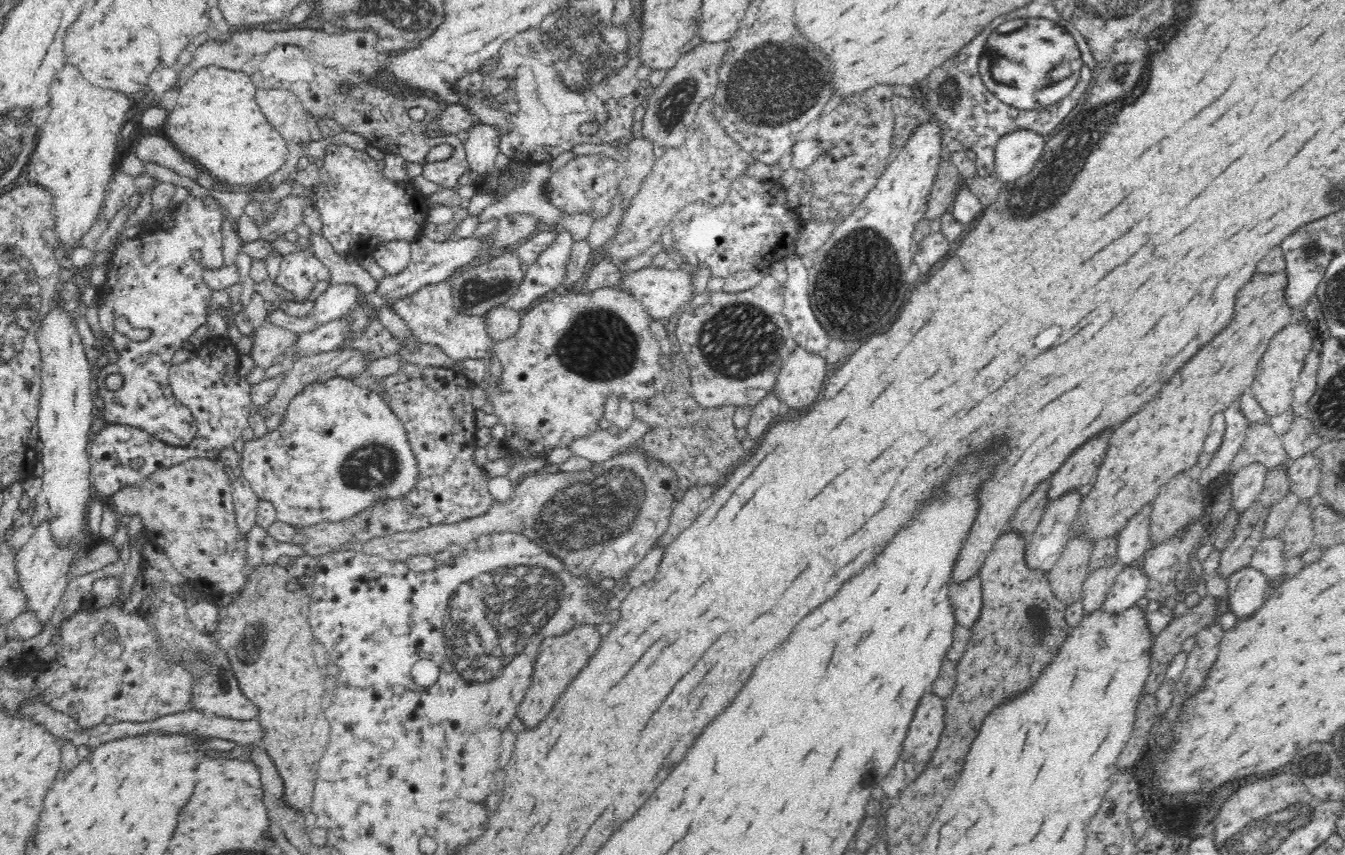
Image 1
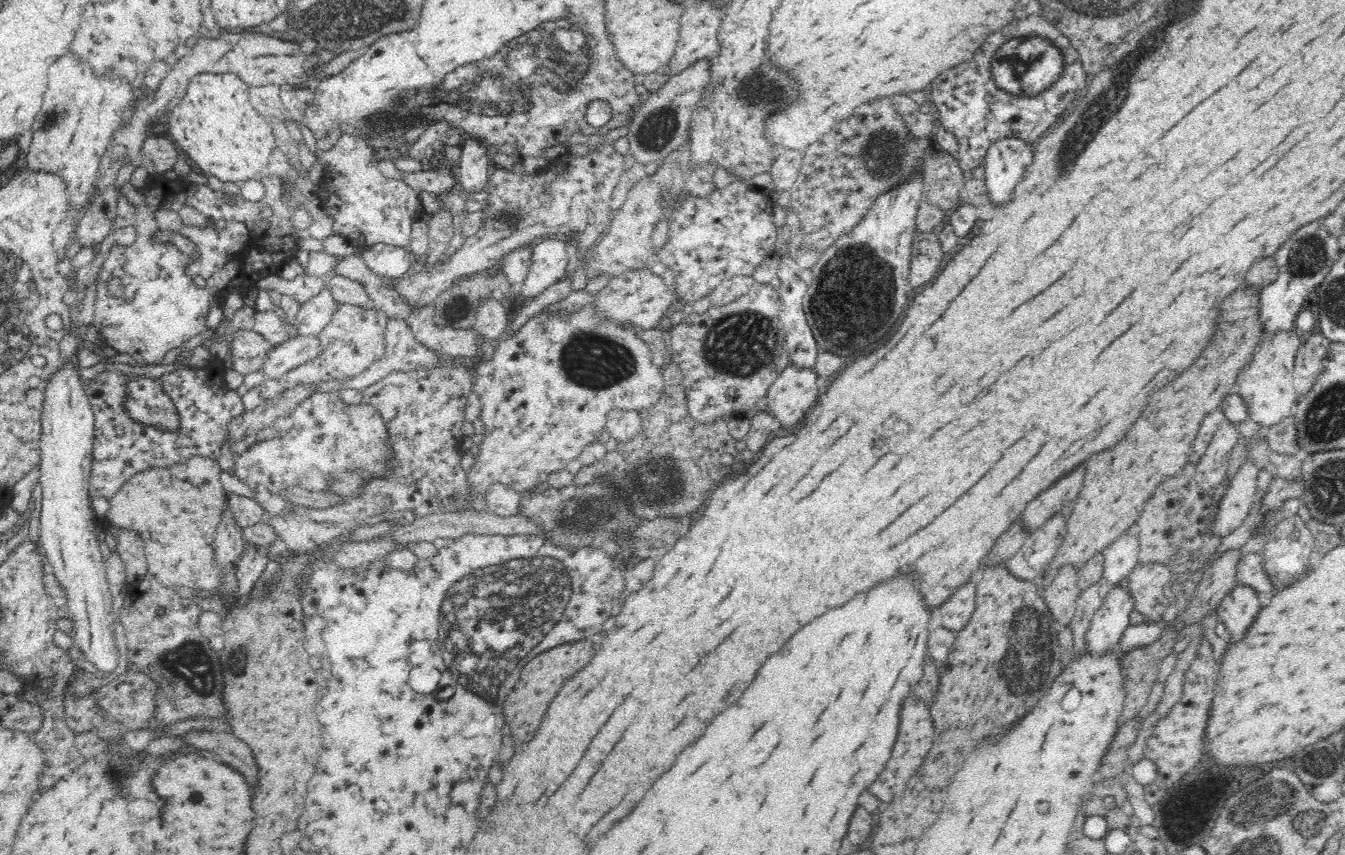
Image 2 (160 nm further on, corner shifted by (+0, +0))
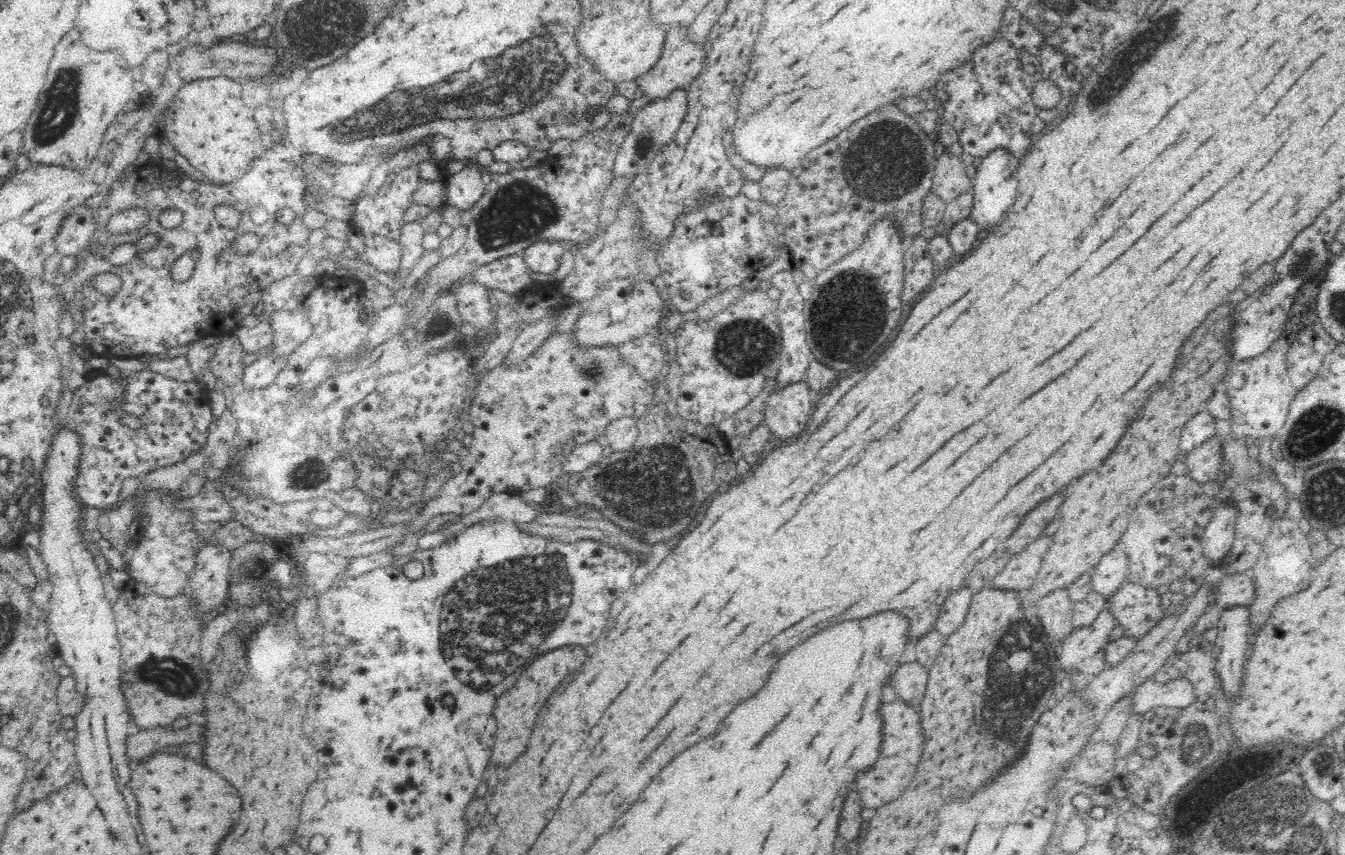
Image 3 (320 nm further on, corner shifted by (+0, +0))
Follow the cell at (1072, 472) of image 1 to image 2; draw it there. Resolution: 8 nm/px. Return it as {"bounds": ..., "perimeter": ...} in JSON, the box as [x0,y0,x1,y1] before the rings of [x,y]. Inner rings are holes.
{"bounds":[1022,466,1084,532],"perimeter":[[[1080,466],[1078,470],[1074,470],[1072,474],[1068,474],[1066,478],[1058,480],[1052,488],[1048,488],[1046,492],[1038,494],[1036,500],[1032,500],[1024,514],[1022,514],[1022,526],[1028,532],[1034,532],[1036,528],[1040,528],[1048,518],[1052,518],[1066,502],[1074,500],[1082,488],[1082,478],[1084,478],[1084,466]]]}

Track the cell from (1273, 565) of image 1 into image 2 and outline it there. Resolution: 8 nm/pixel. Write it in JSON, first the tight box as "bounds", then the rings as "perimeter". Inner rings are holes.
{"bounds":[1236,553,1272,595],"perimeter":[[[1243,553],[1236,564],[1236,586],[1252,587],[1256,595],[1266,594],[1272,590],[1272,584],[1264,570],[1262,553]]]}

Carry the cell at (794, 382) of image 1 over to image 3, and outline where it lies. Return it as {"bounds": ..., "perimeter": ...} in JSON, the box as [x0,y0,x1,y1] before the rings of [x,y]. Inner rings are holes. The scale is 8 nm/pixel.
{"bounds":[764,382,810,440],"perimeter":[[[806,382],[790,384],[788,388],[770,393],[765,402],[764,422],[780,440],[798,436],[810,420],[810,390]]]}

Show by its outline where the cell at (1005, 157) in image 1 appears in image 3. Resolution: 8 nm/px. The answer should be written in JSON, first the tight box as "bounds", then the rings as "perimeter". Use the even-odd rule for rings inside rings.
{"bounds":[970,149,1020,224],"perimeter":[[[1004,149],[993,150],[983,157],[982,163],[977,167],[977,173],[971,179],[973,182],[973,200],[970,216],[982,224],[1000,224],[1006,216],[1006,210],[1016,202],[1016,192],[1018,192],[1018,180],[1016,176],[1010,172],[1012,168],[1018,168],[1016,164],[1020,159],[1014,158]],[[1010,168],[1010,170],[1008,170]]]}

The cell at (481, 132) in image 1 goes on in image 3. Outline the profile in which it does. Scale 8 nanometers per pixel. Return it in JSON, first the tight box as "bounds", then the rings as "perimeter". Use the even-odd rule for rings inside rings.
{"bounds":[443,160,483,211],"perimeter":[[[473,160],[466,161],[456,174],[444,175],[445,197],[443,206],[456,207],[462,211],[473,208],[483,195],[483,168]]]}

